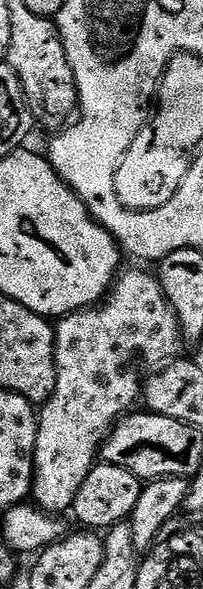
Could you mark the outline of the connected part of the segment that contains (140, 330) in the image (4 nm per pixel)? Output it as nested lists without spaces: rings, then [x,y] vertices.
[[[125,269],[114,279],[108,295],[96,307],[87,307],[84,311],[63,315],[56,320],[53,344],[57,380],[53,395],[39,411],[31,499],[42,511],[60,516],[72,508],[75,493],[79,493],[79,485],[87,481],[87,473],[91,473],[98,462],[101,447],[109,438],[110,431],[122,417],[136,408],[133,406],[142,398],[143,375],[137,372],[137,359],[157,363],[153,365],[176,360],[182,354],[183,340],[179,321],[163,293],[160,278],[145,271]]]

